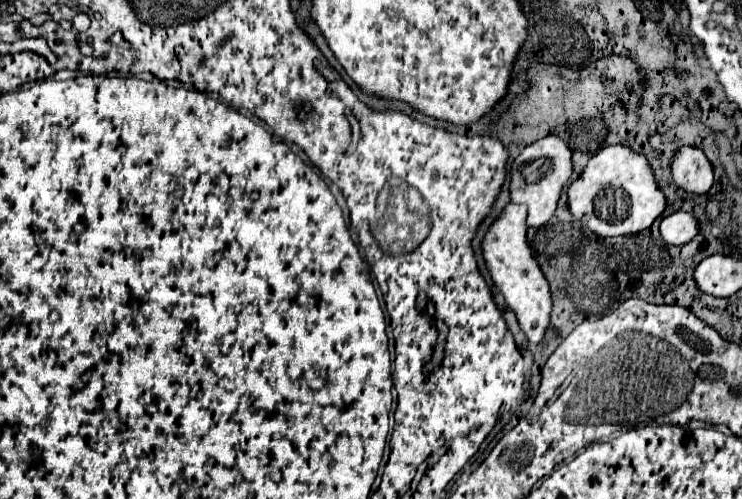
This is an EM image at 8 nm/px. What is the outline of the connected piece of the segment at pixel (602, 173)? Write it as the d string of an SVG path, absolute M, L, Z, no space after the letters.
M610 145L598 151L586 165L584 173L568 187L568 207L576 221L588 227L592 233L602 237L614 235L634 235L648 229L656 217L660 217L666 209L666 197L654 181L654 169L648 163L644 153L636 153L626 145Z

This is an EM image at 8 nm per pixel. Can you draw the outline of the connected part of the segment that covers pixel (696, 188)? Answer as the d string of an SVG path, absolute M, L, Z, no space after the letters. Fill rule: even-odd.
M682 147L672 161L672 181L686 193L708 193L712 187L712 165L696 147Z

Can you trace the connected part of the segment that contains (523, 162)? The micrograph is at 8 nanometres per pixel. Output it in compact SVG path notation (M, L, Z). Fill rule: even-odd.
M556 135L542 137L528 145L512 163L512 181L510 181L510 197L512 203L524 203L528 207L528 225L542 227L550 221L560 201L560 193L570 183L572 175L572 151L570 147Z

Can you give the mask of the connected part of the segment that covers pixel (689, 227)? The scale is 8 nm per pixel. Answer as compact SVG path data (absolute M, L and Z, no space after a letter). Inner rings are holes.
M678 211L678 213L664 217L662 225L660 225L662 239L668 245L684 245L684 243L692 241L698 235L698 231L700 231L698 219L686 211Z

